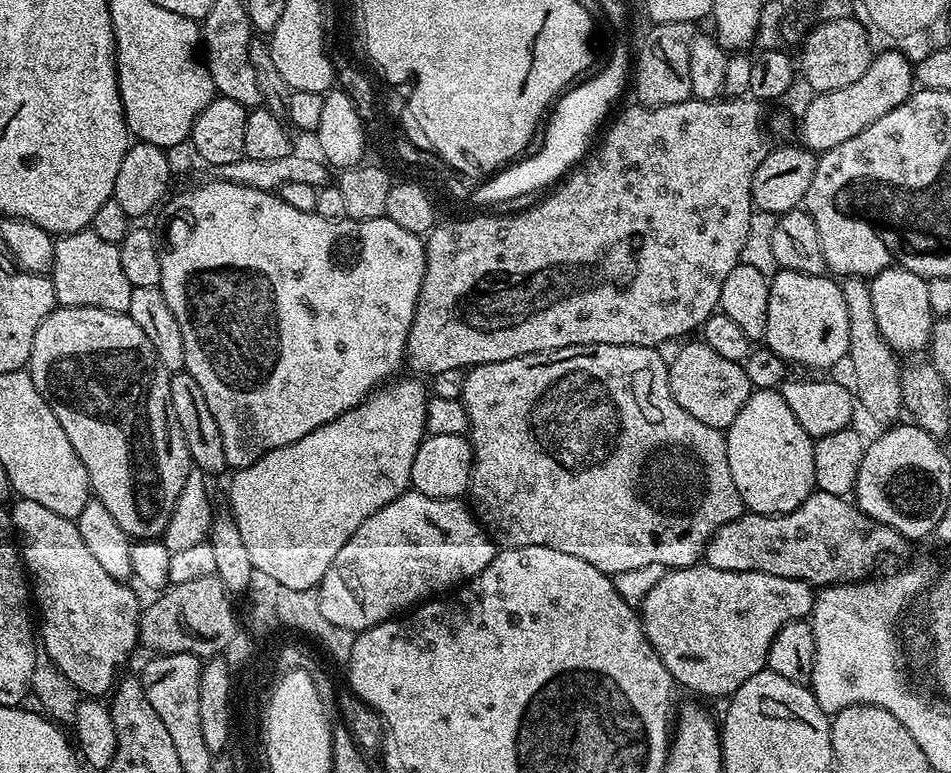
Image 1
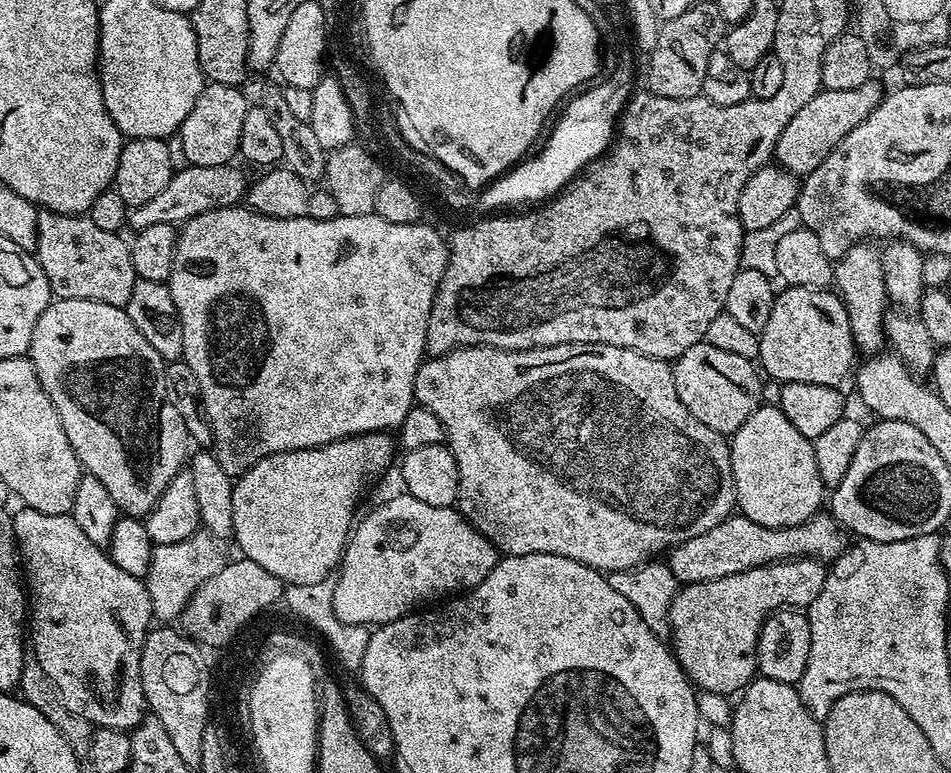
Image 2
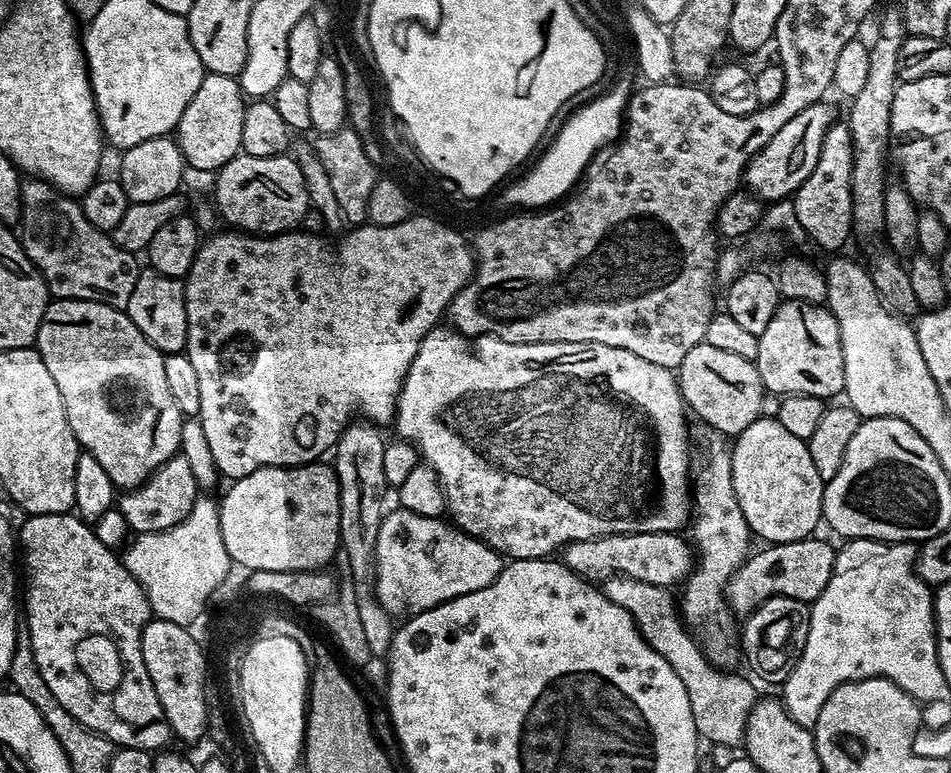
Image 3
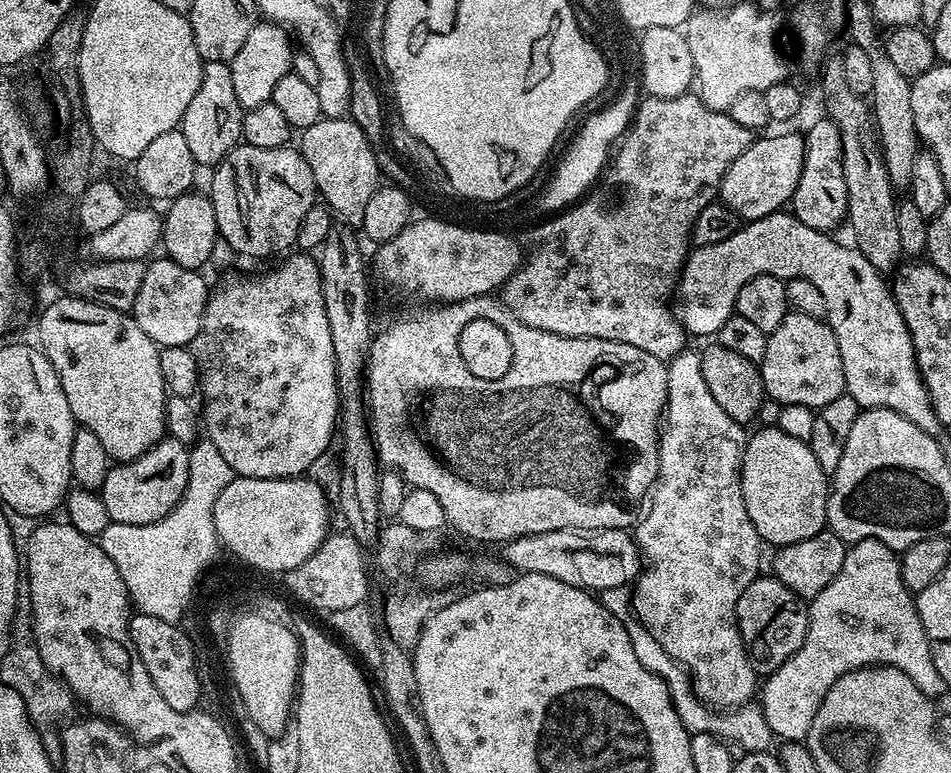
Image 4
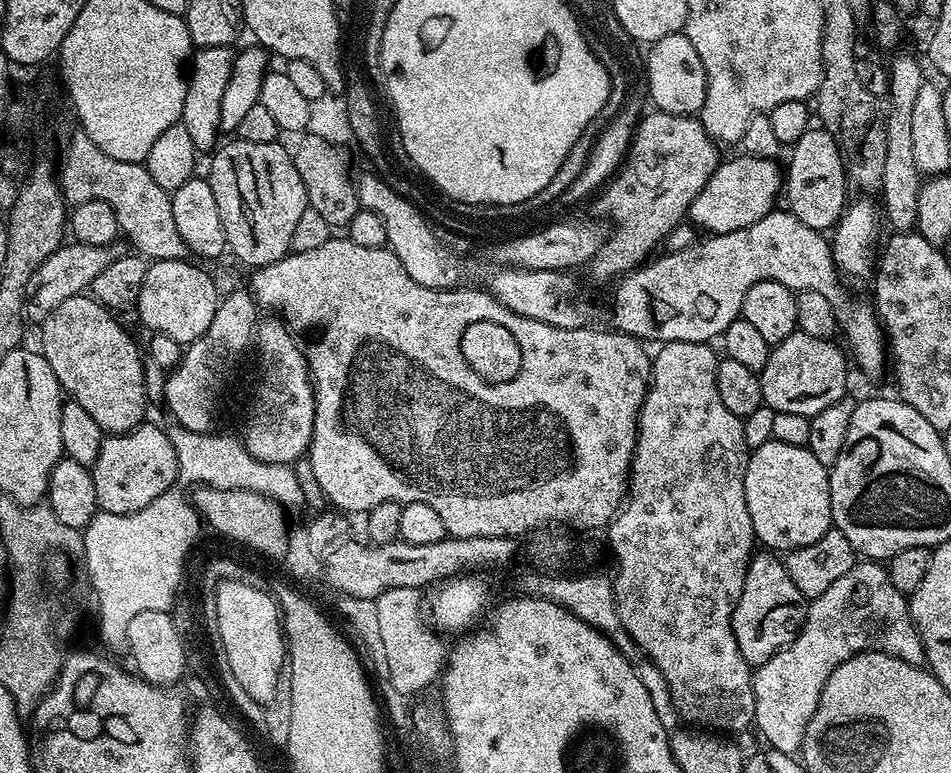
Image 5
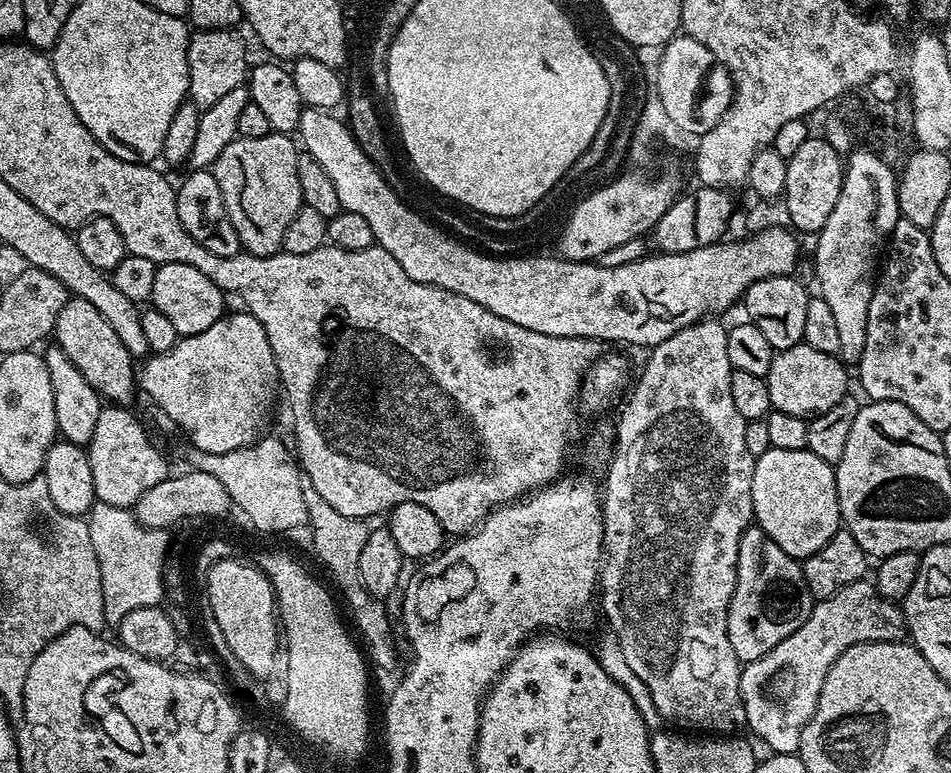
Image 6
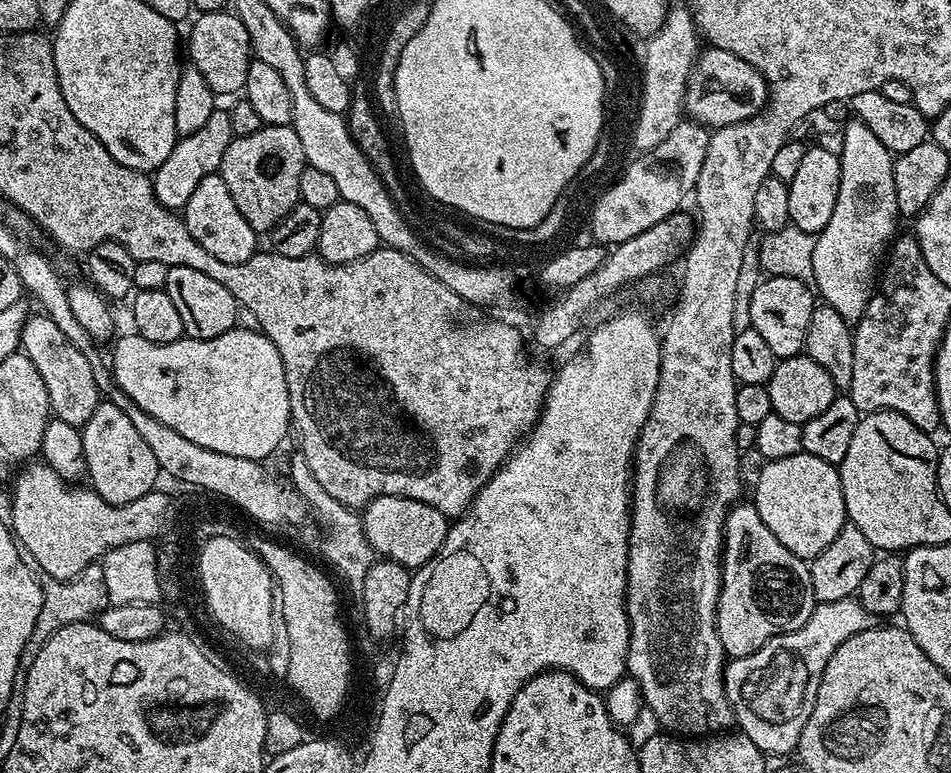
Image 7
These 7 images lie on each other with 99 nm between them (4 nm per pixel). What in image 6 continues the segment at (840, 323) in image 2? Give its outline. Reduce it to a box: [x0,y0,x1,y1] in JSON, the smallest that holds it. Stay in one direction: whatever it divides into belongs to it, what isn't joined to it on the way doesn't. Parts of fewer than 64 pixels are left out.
[766,342,849,418]

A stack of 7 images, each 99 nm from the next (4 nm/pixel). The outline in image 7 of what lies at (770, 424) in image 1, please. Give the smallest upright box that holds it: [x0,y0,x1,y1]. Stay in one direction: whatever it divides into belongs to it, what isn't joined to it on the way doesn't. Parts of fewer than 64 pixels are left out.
[754,451,848,562]

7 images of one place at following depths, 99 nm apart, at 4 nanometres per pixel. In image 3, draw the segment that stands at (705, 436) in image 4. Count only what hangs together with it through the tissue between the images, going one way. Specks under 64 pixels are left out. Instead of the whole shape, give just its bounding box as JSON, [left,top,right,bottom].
[678,438,754,670]

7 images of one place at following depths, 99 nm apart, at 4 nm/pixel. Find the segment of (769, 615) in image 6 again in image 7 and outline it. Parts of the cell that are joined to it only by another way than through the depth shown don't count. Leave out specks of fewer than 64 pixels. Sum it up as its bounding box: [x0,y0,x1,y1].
[716,503,817,657]

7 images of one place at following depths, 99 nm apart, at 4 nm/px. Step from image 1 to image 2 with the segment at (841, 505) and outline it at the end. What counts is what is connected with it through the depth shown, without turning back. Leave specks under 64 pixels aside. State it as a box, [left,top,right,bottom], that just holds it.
[666,514,850,584]

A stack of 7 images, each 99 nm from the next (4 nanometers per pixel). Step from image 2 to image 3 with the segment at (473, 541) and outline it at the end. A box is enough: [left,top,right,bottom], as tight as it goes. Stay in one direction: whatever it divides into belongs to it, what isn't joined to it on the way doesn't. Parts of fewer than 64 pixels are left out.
[374,506,505,618]

